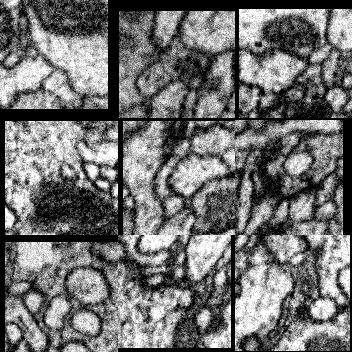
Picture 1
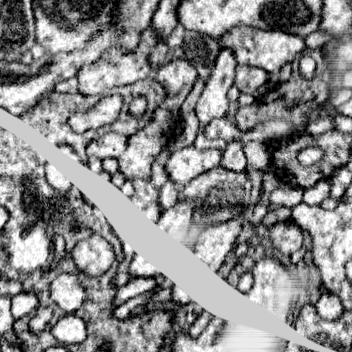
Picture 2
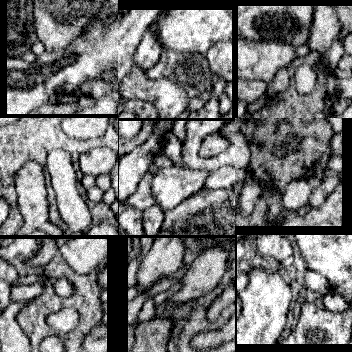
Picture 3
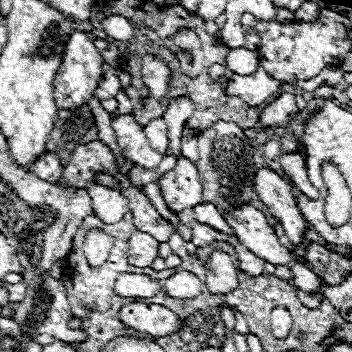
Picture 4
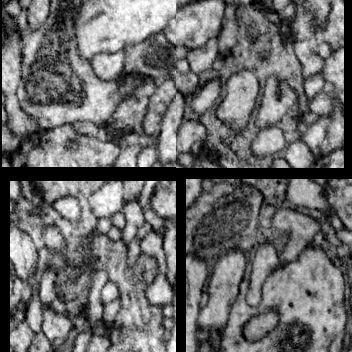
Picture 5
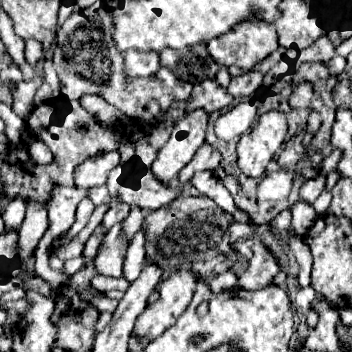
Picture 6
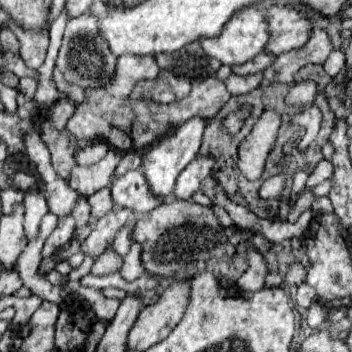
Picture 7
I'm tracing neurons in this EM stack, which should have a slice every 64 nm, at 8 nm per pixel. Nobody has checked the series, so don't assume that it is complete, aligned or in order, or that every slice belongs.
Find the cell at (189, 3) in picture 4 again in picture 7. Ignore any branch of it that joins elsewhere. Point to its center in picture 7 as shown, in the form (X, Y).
(324, 171)

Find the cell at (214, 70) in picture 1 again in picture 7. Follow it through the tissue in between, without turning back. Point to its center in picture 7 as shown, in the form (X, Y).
(163, 163)

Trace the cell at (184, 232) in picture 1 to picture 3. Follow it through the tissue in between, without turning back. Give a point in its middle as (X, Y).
(166, 257)

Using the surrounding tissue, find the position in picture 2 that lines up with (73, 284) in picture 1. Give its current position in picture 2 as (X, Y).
(60, 290)

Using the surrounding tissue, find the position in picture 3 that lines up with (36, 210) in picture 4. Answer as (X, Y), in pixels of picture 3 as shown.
(109, 49)

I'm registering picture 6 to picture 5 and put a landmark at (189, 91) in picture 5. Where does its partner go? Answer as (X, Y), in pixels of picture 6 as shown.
(221, 111)

